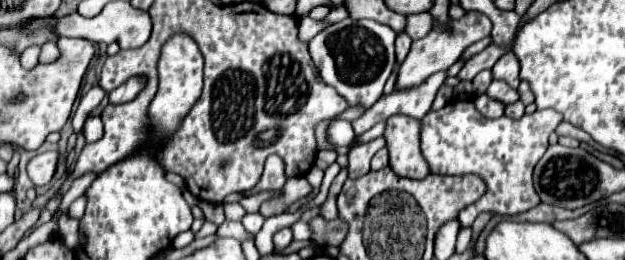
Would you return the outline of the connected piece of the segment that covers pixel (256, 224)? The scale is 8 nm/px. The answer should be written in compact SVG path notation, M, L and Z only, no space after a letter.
M250 213L242 219L242 225L252 233L258 233L262 229L262 223L264 223L264 217L260 213Z

